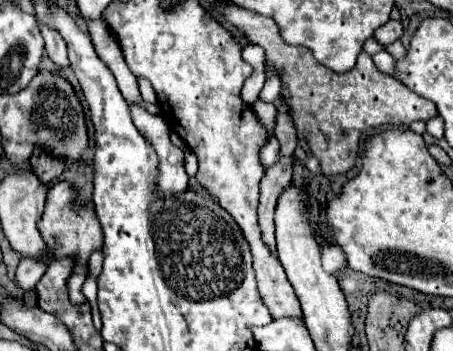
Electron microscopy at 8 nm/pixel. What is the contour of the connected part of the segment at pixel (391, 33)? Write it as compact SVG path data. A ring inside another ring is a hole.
M392 19L374 33L374 39L378 43L382 43L382 45L390 45L400 37L402 37L402 23L400 21L392 21Z

